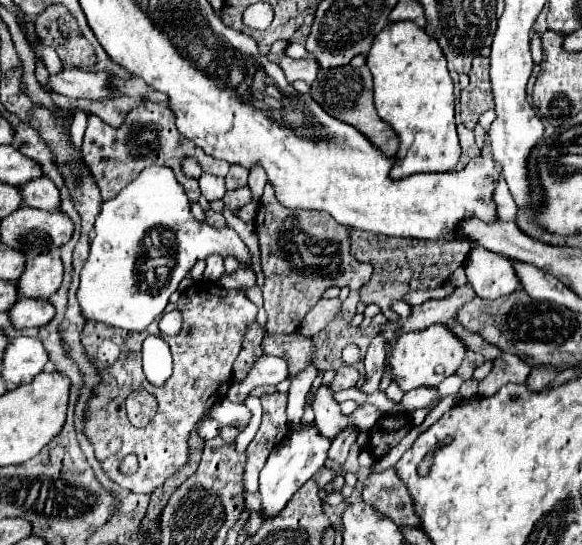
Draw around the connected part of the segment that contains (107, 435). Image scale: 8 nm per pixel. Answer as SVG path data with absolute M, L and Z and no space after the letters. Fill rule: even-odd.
M206 280L192 284L180 294L176 304L168 303L164 313L172 310L180 310L184 320L184 330L176 336L162 336L157 320L144 332L124 332L122 328L106 324L86 324L80 334L84 352L102 378L100 386L94 386L84 410L86 422L82 432L94 446L94 456L108 478L134 494L152 494L188 462L188 436L204 412L226 398L232 384L232 362L240 352L246 328L254 322L258 312L244 292L226 290ZM190 326L192 332L186 332ZM146 336L164 338L172 350L174 372L164 386L152 386L142 372L140 346ZM136 388L146 388L158 400L154 420L142 430L130 424L124 408L126 396ZM132 452L138 456L138 470L132 476L124 476L118 472L118 466L122 458Z

